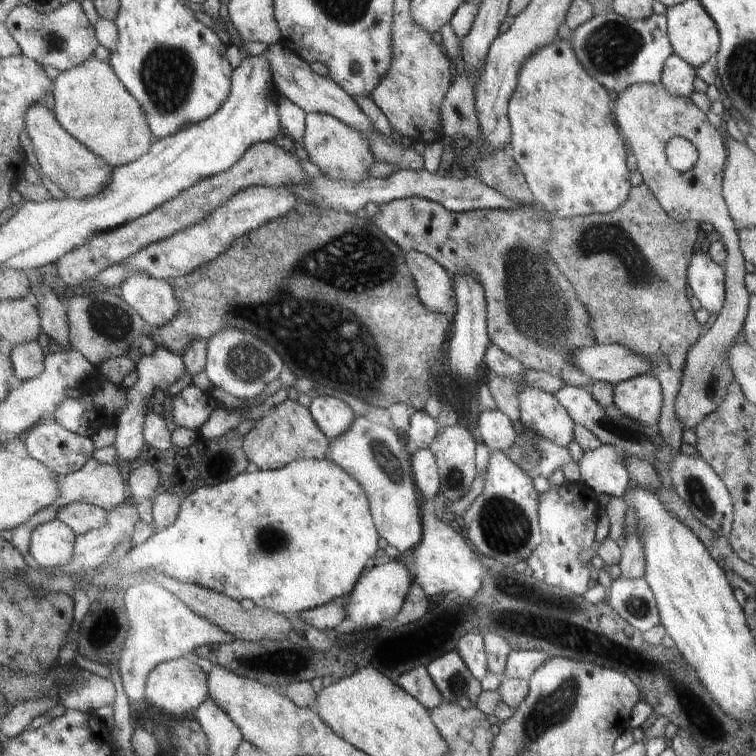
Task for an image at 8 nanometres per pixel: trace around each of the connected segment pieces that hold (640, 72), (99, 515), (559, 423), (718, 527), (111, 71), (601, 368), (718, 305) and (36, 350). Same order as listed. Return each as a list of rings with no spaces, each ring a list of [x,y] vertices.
[[[603,12],[572,30],[570,40],[582,68],[606,90],[617,94],[634,84],[661,83],[664,62],[674,54],[668,39],[666,16],[654,12],[642,20]]]
[[[86,502],[66,506],[58,514],[58,518],[68,522],[74,528],[77,536],[88,534],[91,531],[102,530],[110,524],[110,512],[108,510]]]
[[[524,384],[520,390],[520,403],[522,416],[519,420],[524,428],[564,448],[574,440],[575,422],[554,393],[534,388],[532,384]]]
[[[680,450],[674,454],[674,460],[670,462],[668,470],[676,494],[688,506],[692,515],[714,535],[728,540],[733,526],[733,506],[723,480],[702,458],[687,456]]]
[[[96,57],[87,60],[84,64],[69,71],[62,71],[56,82],[55,115],[60,124],[80,142],[83,142],[90,150],[100,155],[112,167],[123,167],[139,161],[140,158],[152,152],[153,144],[158,138],[151,129],[151,123],[140,101],[124,84],[119,74],[110,63],[99,60]]]
[[[597,343],[570,350],[570,354],[574,366],[584,372],[592,383],[604,381],[615,385],[640,374],[653,375],[652,364],[624,346]]]
[[[693,252],[688,264],[688,287],[710,316],[720,314],[726,302],[725,274],[710,256],[704,252]]]
[[[38,341],[14,348],[12,363],[17,377],[22,382],[40,378],[47,369],[47,355]]]

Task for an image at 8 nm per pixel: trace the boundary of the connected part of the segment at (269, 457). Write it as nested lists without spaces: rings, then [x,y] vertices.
[[[287,398],[245,436],[244,452],[262,471],[279,470],[300,458],[326,458],[330,441],[312,411],[297,400]]]

